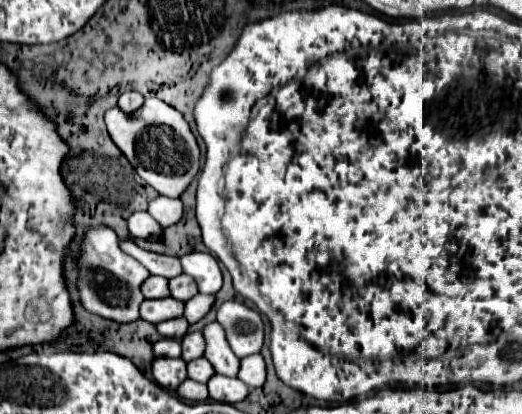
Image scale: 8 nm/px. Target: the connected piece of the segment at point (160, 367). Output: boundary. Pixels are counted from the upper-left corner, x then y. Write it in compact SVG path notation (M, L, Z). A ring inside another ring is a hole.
M156 359L152 363L152 373L156 383L168 391L176 391L188 377L184 359Z

